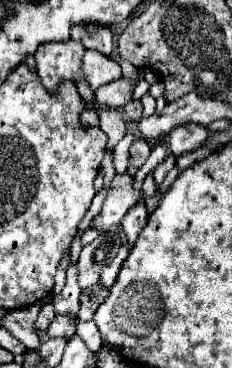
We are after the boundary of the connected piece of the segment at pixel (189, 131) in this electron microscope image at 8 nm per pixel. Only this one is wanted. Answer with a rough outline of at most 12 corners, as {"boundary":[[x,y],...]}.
{"boundary":[[182,124],[166,136],[172,154],[200,148],[210,132]]}

